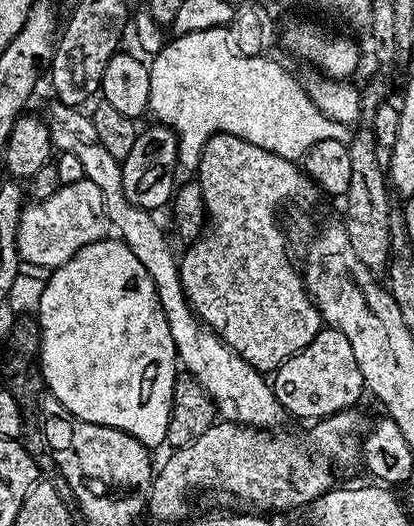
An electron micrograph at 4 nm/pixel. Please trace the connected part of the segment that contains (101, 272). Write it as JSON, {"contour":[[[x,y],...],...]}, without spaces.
{"contour":[[[108,236],[81,248],[77,256],[63,266],[54,267],[50,274],[37,311],[39,365],[50,397],[59,401],[73,418],[126,430],[148,448],[162,447],[169,428],[177,355],[173,336],[169,336],[169,324],[165,324],[165,312],[161,312],[145,264],[118,237]]]}

